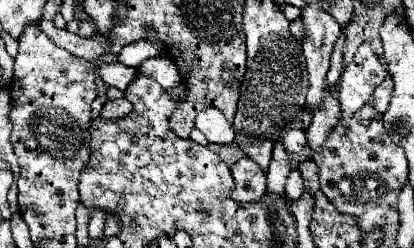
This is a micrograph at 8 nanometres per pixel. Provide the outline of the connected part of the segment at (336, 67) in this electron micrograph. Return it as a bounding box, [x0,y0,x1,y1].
[327,34,343,86]

